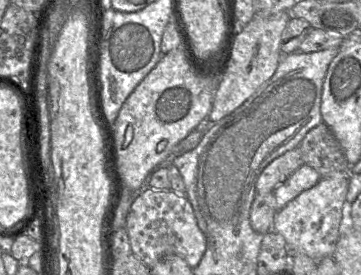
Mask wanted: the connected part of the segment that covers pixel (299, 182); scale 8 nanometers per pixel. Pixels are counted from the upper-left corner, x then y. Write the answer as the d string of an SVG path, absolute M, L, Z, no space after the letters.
M303 164L285 182L273 190L277 211L285 207L288 202L303 191L316 185L320 179L319 173L314 168Z

